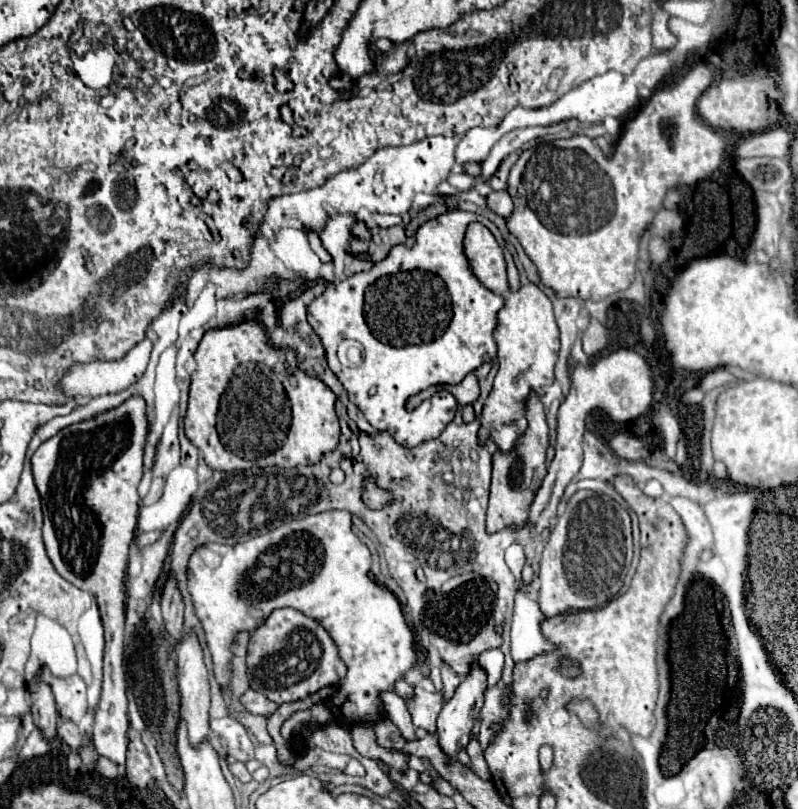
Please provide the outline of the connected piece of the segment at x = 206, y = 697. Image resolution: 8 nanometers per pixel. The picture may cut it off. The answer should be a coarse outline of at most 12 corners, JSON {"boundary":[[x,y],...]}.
{"boundary":[[196,632],[178,642],[182,718],[192,744],[208,734],[210,684]]}

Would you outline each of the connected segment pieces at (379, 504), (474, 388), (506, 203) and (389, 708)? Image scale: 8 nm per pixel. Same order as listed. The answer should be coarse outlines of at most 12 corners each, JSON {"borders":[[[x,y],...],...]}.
{"borders":[[[364,478],[362,502],[372,510],[394,502],[392,492]],[[468,374],[460,384],[444,386],[460,406],[480,396],[478,380]],[[492,190],[488,208],[502,218],[512,212],[512,198],[506,190]],[[382,692],[380,700],[390,720],[406,738],[414,726],[406,702],[396,692]]]}

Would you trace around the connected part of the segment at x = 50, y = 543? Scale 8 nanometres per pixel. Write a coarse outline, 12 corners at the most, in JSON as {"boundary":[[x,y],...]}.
{"boundary":[[146,402],[40,444],[44,544],[104,626],[92,742],[125,765],[124,586]]}

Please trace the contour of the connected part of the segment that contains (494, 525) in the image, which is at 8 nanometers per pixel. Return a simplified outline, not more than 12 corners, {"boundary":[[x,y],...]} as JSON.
{"boundary":[[548,430],[492,454],[488,532],[526,526]]}

